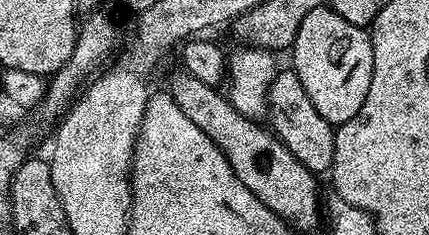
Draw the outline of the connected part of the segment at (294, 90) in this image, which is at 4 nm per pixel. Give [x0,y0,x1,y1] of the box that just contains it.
[267,71,336,174]

